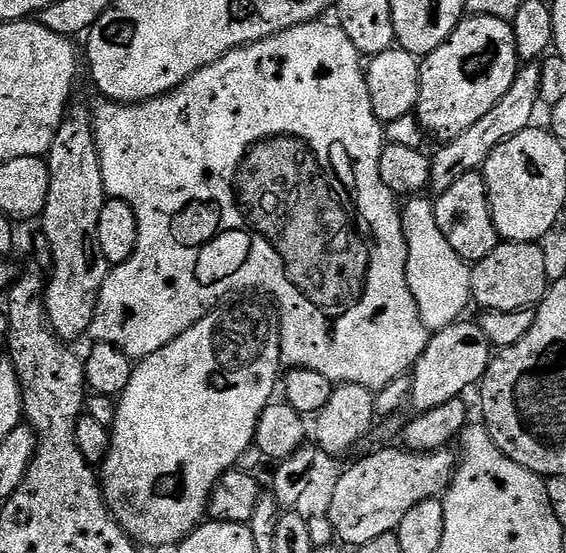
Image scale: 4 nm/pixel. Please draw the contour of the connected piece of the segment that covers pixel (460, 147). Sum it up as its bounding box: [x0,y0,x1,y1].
[429,62,541,194]

